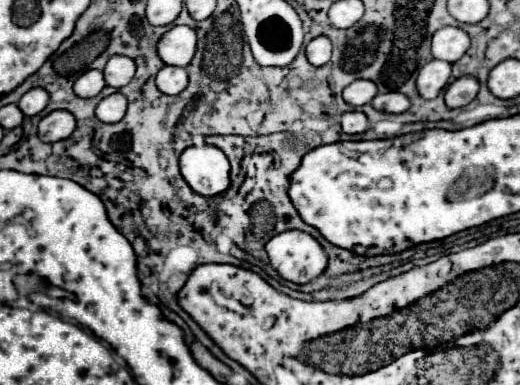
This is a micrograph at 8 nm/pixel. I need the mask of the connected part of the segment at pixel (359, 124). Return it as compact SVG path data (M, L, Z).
M352 110L352 112L344 112L342 116L340 116L340 124L342 124L342 130L346 132L346 134L362 134L362 132L366 132L368 130L368 118L366 118L366 114L362 114L362 112L356 112L356 110Z

